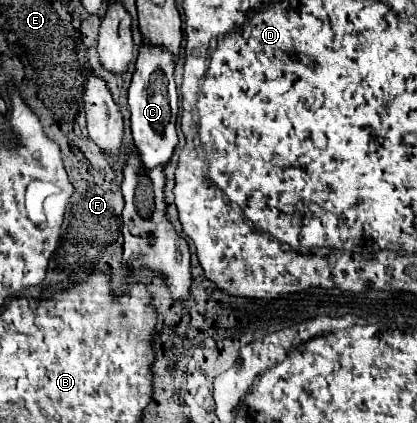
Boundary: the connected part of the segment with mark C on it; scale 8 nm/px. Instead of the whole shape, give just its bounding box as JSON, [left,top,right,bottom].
[128,41,178,169]

